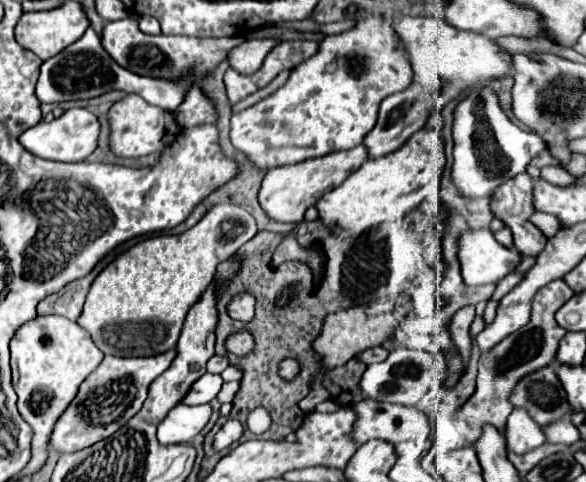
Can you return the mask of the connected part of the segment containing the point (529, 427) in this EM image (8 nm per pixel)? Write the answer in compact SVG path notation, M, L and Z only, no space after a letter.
M514 410L508 416L506 440L508 440L508 452L514 454L526 454L546 442L542 428L528 416L528 412L522 410Z

